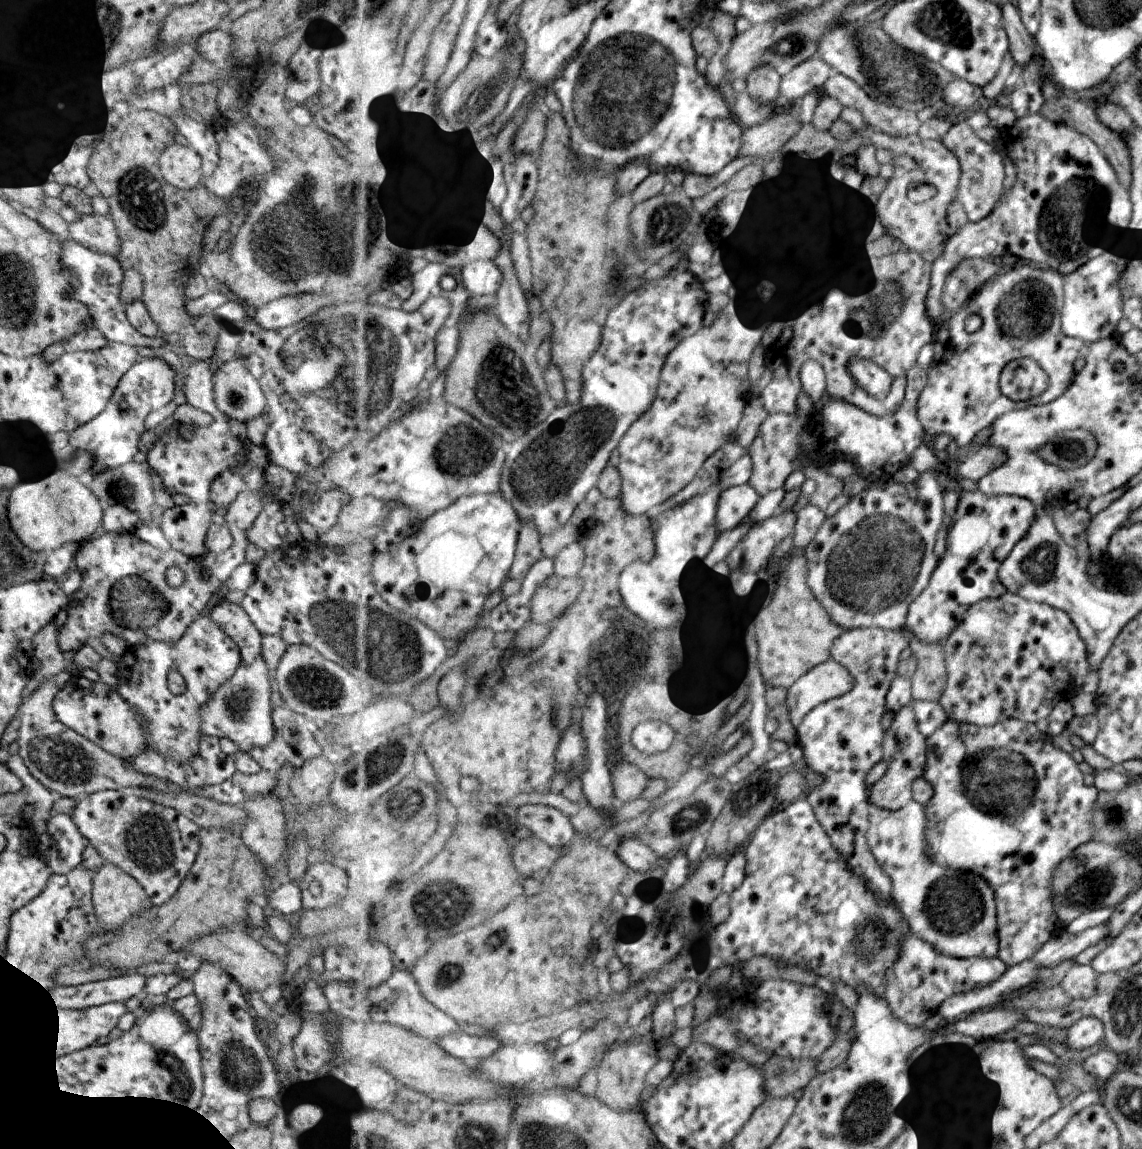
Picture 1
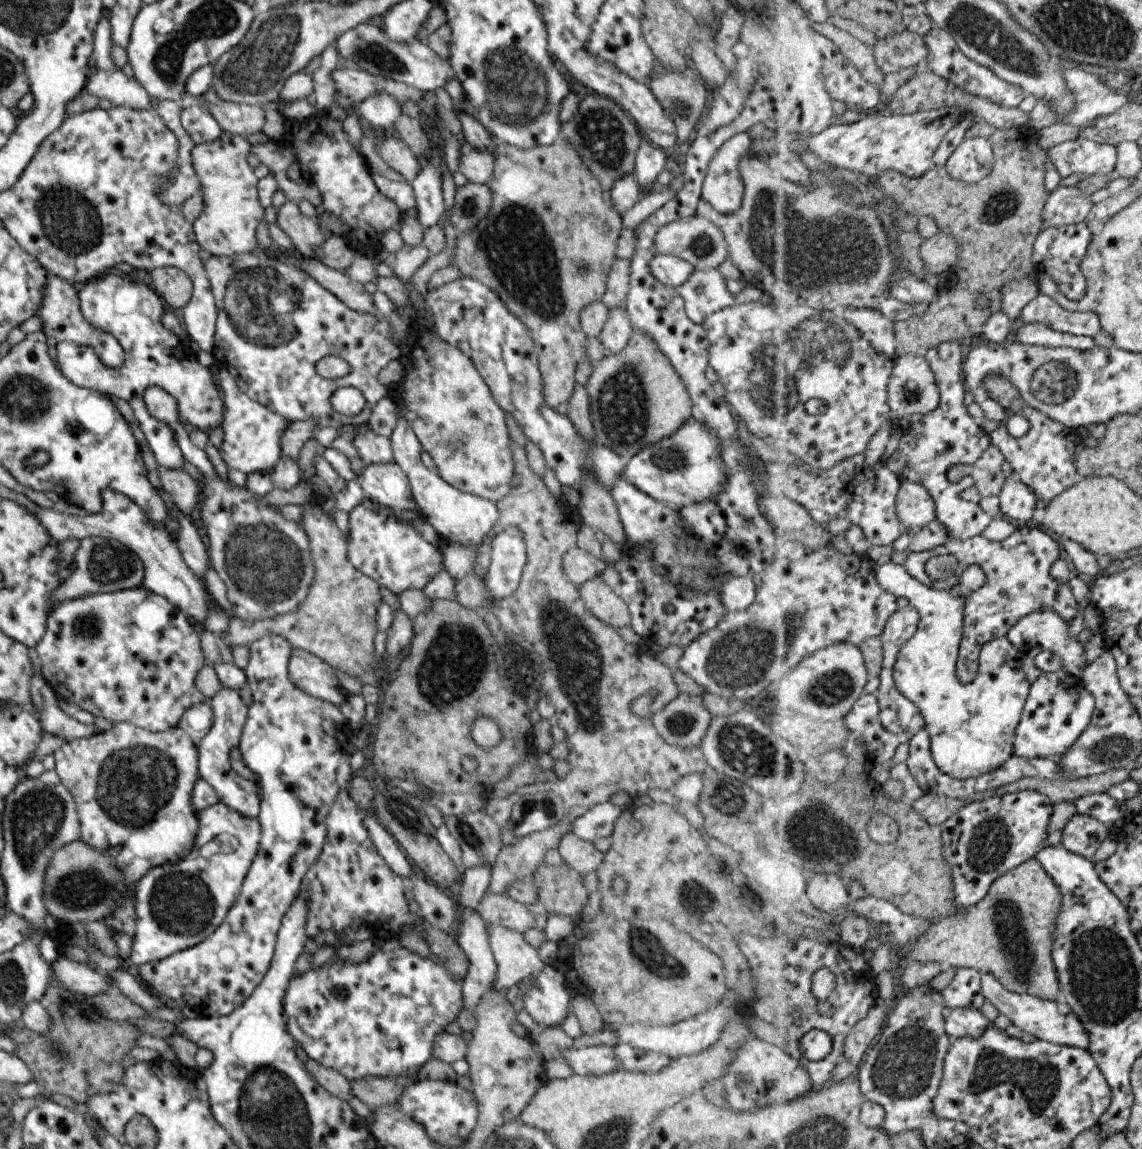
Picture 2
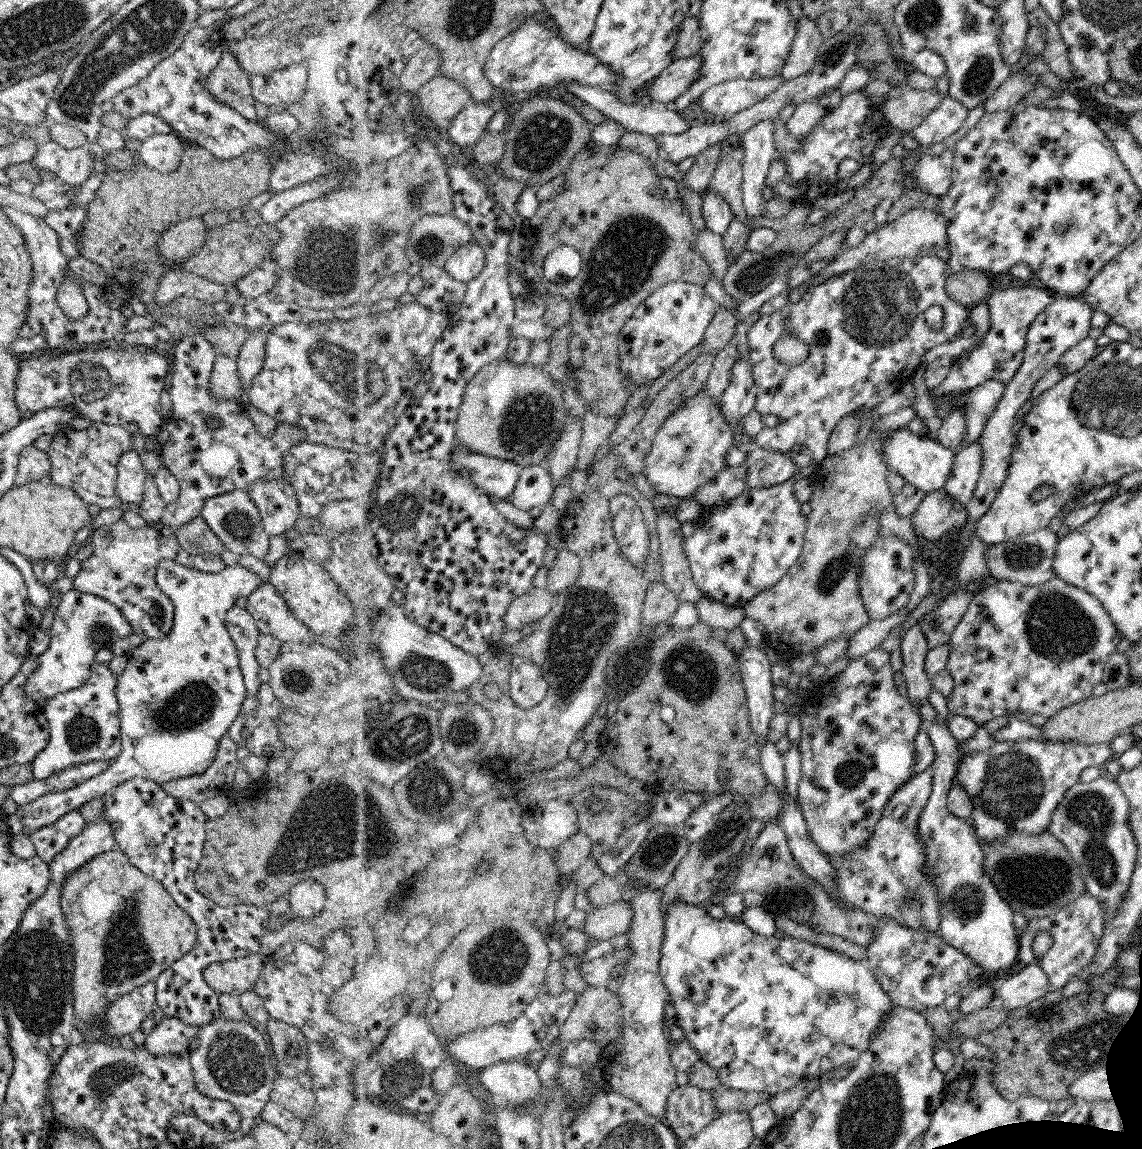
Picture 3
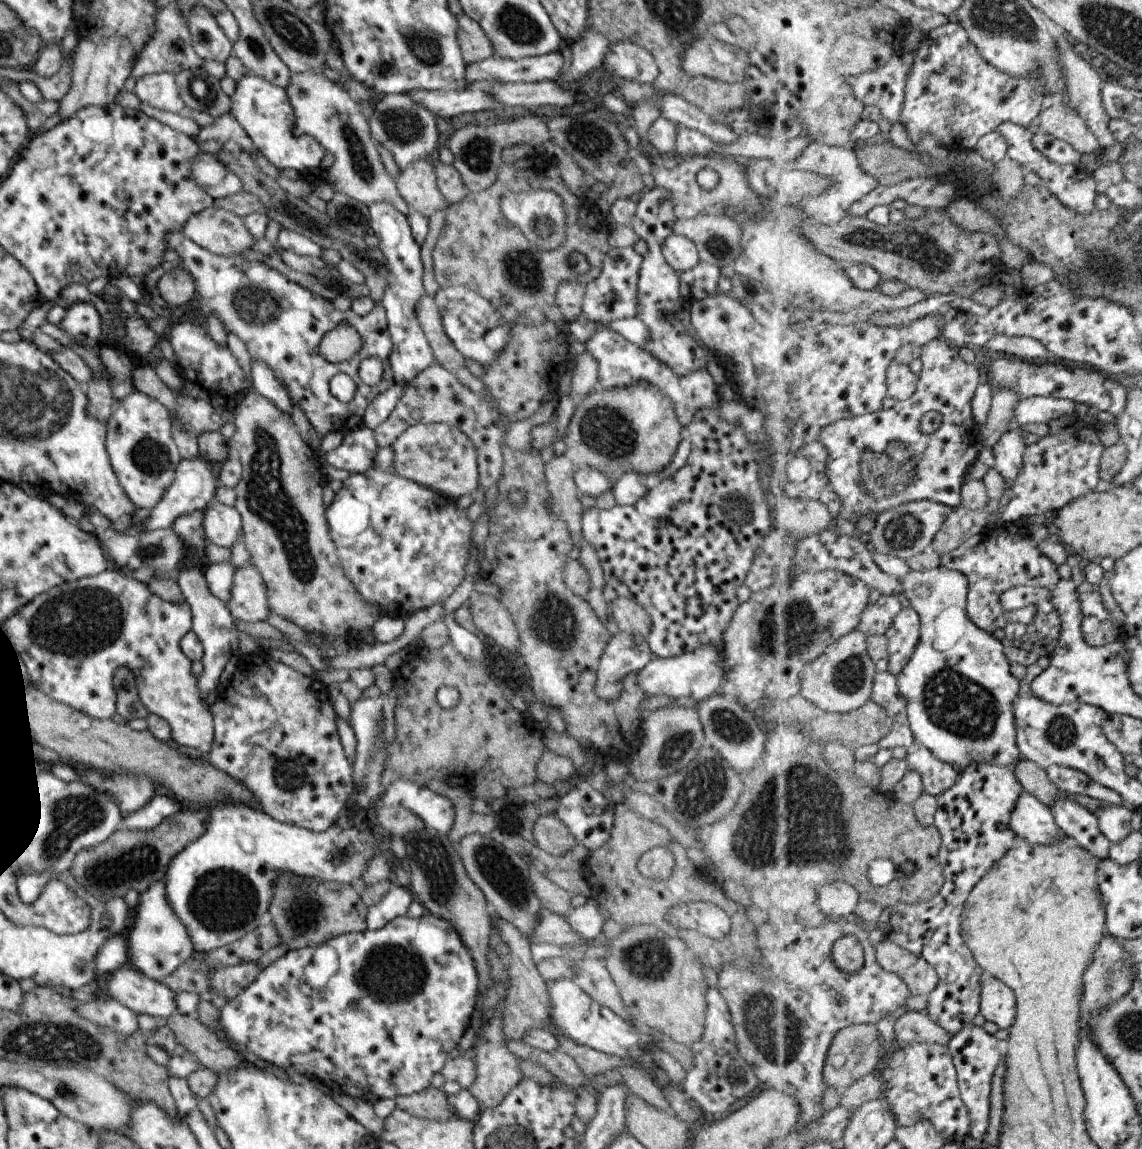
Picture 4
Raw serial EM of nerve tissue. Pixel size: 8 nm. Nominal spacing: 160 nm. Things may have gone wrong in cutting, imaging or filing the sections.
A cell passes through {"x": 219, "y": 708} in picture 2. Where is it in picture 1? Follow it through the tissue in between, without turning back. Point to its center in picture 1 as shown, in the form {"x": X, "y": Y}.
{"x": 906, "y": 749}

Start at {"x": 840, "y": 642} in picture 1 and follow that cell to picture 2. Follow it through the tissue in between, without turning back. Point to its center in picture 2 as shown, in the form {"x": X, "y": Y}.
{"x": 289, "y": 741}

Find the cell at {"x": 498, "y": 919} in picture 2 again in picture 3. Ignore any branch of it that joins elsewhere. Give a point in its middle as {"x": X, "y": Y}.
{"x": 603, "y": 924}

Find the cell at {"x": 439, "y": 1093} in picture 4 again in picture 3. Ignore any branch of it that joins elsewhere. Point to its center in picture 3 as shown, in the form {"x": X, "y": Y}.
{"x": 729, "y": 1100}

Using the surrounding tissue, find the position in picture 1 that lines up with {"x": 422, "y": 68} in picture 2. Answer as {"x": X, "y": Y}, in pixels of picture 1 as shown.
{"x": 719, "y": 68}

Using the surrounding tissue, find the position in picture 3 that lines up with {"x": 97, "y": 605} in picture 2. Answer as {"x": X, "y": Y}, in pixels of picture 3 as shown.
{"x": 1044, "y": 605}

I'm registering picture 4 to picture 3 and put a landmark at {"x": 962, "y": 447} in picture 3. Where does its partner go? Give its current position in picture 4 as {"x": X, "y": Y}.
{"x": 179, "y": 447}

